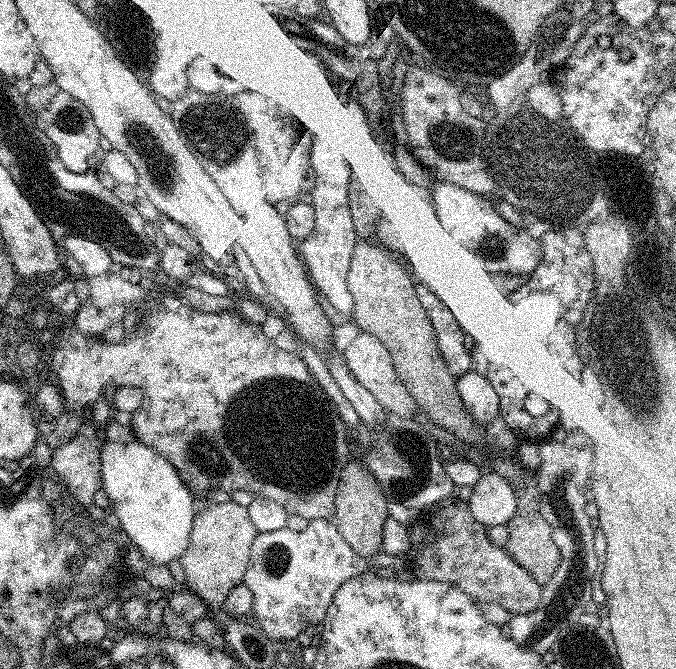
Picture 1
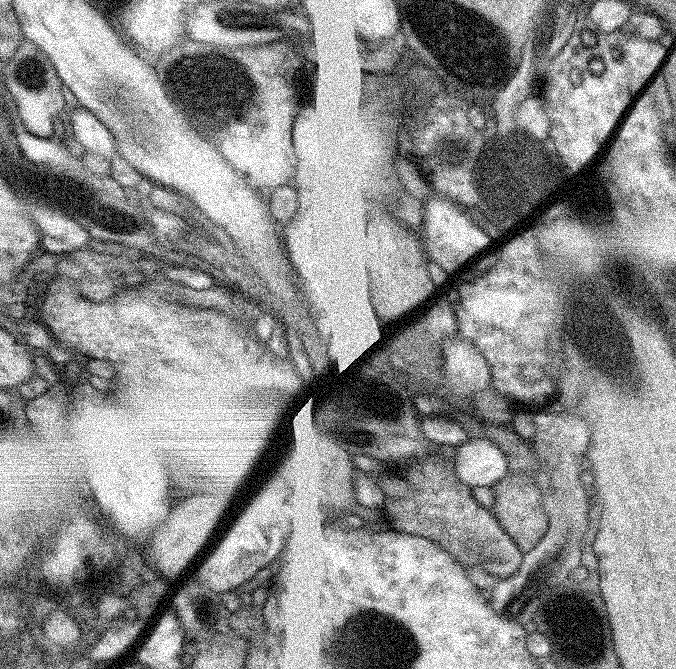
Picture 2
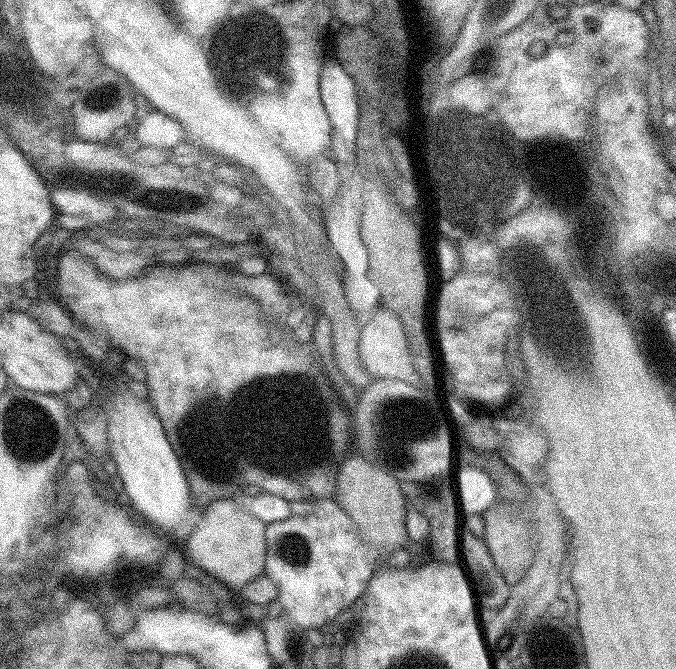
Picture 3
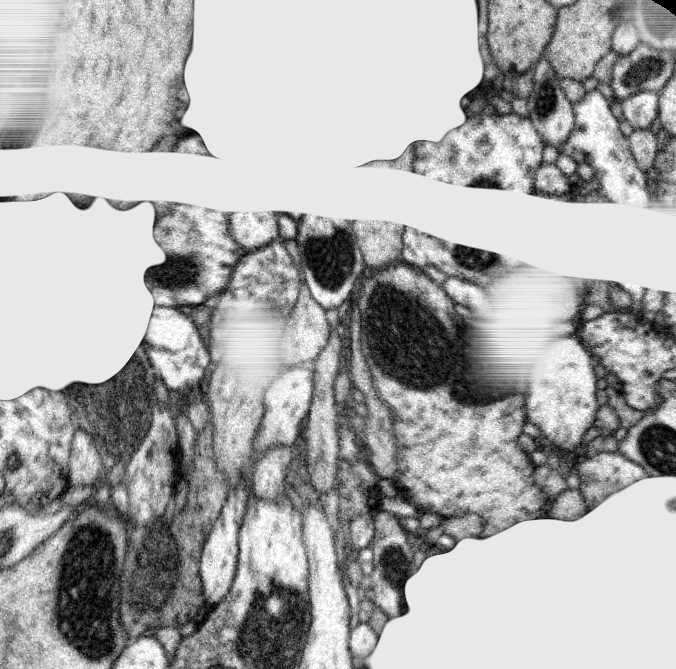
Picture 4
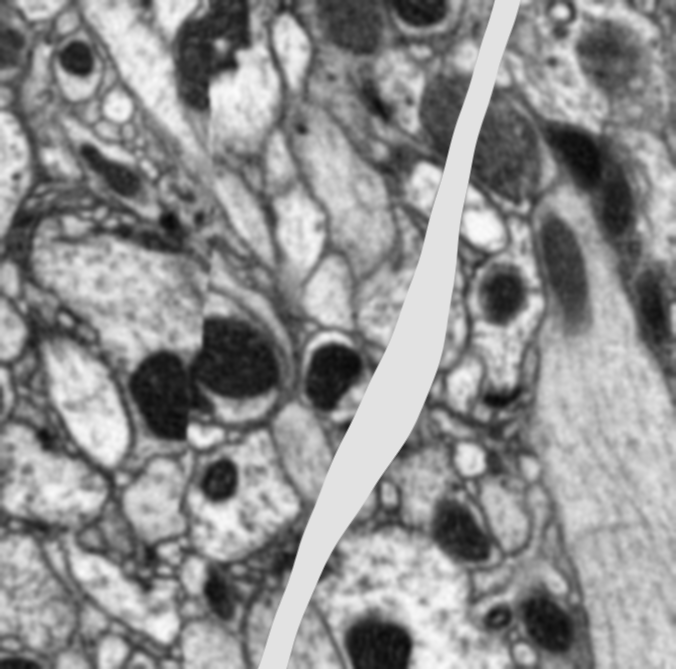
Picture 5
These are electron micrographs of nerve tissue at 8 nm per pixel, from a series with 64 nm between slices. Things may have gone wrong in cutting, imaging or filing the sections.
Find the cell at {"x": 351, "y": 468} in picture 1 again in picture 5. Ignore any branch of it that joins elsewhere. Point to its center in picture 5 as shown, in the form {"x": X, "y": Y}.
{"x": 304, "y": 454}

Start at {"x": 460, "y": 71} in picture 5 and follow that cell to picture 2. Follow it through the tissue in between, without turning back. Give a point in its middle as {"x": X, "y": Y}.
{"x": 529, "y": 114}

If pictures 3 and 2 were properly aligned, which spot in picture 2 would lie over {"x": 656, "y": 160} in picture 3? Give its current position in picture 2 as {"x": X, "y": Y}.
{"x": 675, "y": 182}

